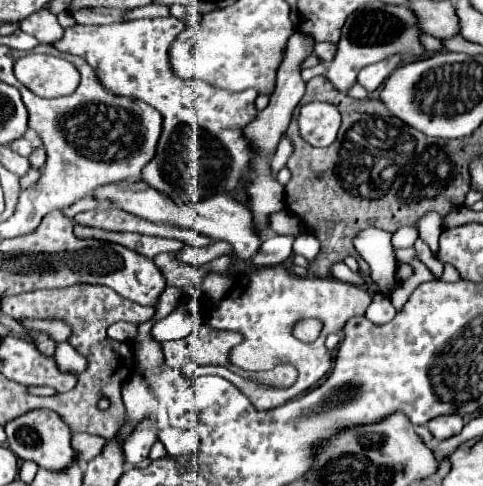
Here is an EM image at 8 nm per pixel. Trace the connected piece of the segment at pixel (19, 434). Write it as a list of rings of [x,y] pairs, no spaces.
[[[34,410],[22,414],[20,418],[8,422],[4,428],[8,434],[10,448],[22,460],[34,460],[40,468],[48,468],[48,470],[62,470],[74,460],[74,450],[70,446],[72,432],[54,410]]]

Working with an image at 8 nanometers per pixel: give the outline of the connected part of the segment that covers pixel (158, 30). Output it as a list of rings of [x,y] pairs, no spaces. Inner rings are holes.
[[[174,16],[130,20],[130,22],[120,22],[110,26],[74,24],[72,28],[66,28],[64,36],[56,40],[52,46],[60,48],[62,52],[86,58],[88,64],[96,68],[106,90],[112,90],[114,94],[122,94],[122,96],[140,98],[146,104],[160,110],[164,122],[162,122],[162,136],[158,140],[158,152],[156,152],[156,158],[142,170],[142,180],[178,202],[198,202],[212,194],[226,194],[234,190],[240,178],[244,176],[244,172],[248,170],[252,152],[246,138],[242,136],[242,128],[256,118],[254,100],[258,96],[258,90],[250,88],[250,90],[232,94],[232,92],[214,88],[202,80],[184,82],[176,78],[174,72],[170,70],[168,50],[182,30],[184,30],[184,22]]]

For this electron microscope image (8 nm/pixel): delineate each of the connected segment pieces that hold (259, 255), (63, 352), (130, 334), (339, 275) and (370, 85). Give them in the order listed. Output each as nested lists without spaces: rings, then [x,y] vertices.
[[[272,236],[272,238],[264,240],[260,250],[252,258],[252,266],[254,268],[272,268],[272,266],[284,264],[292,256],[292,242],[294,242],[294,238],[290,238],[290,236]]]
[[[60,342],[58,350],[56,350],[56,364],[60,366],[60,370],[78,376],[80,372],[84,372],[88,368],[88,358],[82,356],[80,352],[76,352],[74,346],[70,346],[68,342]]]
[[[116,322],[108,328],[108,336],[118,342],[132,342],[138,336],[138,324],[130,322]]]
[[[334,264],[330,268],[330,276],[340,280],[340,282],[350,282],[350,284],[360,284],[360,274],[352,272],[346,264]]]
[[[394,54],[392,58],[386,58],[386,60],[378,62],[378,64],[370,64],[370,66],[366,66],[366,68],[362,68],[362,70],[358,72],[358,82],[360,82],[368,92],[374,92],[374,90],[390,76],[390,72],[400,64],[400,60],[402,60],[402,56],[400,56],[400,54]]]

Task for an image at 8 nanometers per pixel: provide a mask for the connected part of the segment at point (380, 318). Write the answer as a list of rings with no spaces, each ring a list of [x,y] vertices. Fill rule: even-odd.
[[[378,292],[370,304],[370,308],[366,310],[366,318],[374,324],[388,324],[392,318],[396,316],[396,310],[392,308],[392,302],[386,294]]]

